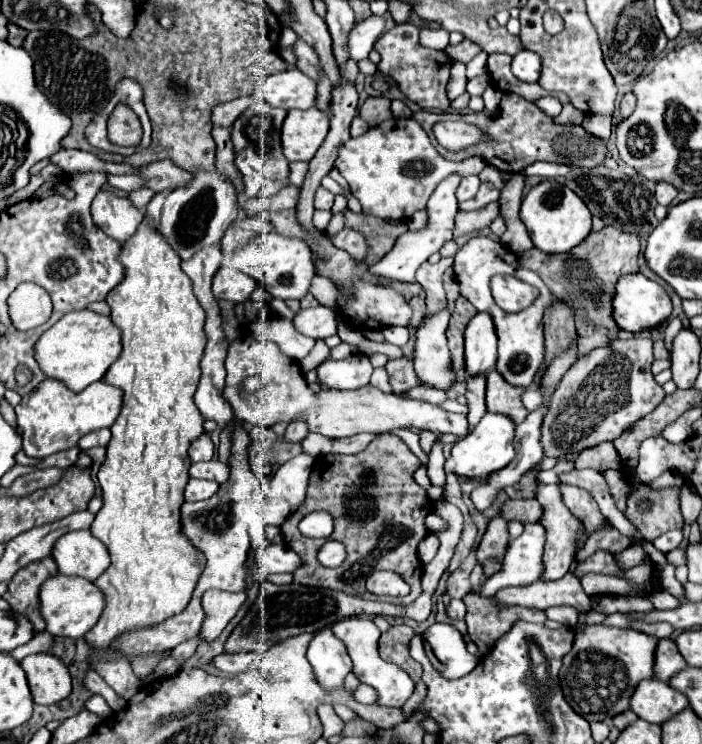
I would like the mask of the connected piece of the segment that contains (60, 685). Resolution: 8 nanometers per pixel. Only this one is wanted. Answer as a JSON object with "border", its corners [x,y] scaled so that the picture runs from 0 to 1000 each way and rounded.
{"border":[[[44,879],[30,887],[50,946],[81,946],[101,933],[101,906],[78,879]]]}

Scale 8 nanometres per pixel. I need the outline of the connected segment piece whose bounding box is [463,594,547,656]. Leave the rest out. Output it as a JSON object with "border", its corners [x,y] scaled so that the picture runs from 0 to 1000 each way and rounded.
{"border":[[[668,798],[660,804],[665,815],[665,849],[668,858],[682,868],[685,882],[697,879],[697,871],[702,871],[705,860],[717,855],[736,833],[751,836],[768,836],[774,839],[779,833],[776,823],[759,820],[759,817],[708,817],[708,812],[699,804],[685,804],[679,798]]]}

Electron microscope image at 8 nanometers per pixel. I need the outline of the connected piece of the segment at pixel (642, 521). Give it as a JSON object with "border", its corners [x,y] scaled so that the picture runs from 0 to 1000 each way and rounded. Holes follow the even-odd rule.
{"border":[[[902,642],[896,645],[899,645],[896,651],[902,653],[902,664],[896,667],[890,694],[910,712],[913,723],[919,723],[922,728],[930,728],[944,715],[973,710],[973,694],[967,685],[967,656],[927,661],[910,645],[902,645]],[[916,672],[927,675],[925,685],[910,683]]]}

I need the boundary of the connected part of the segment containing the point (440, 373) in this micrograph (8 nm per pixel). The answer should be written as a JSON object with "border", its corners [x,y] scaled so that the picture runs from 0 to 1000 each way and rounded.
{"border":[[[631,417],[625,422],[614,425],[611,430],[605,430],[603,435],[597,435],[594,449],[591,449],[591,481],[588,481],[600,519],[623,522],[623,524],[634,524],[634,527],[648,516],[648,500],[642,492],[642,473],[637,468],[637,454],[634,454],[637,433],[640,433],[640,417]]]}

